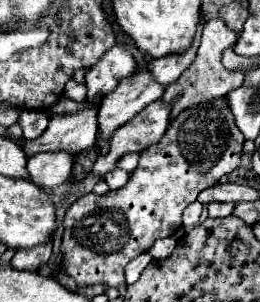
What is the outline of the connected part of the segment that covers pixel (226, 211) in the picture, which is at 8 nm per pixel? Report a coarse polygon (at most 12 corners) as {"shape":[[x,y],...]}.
{"shape":[[210,203],[208,217],[226,217],[232,203]]}

